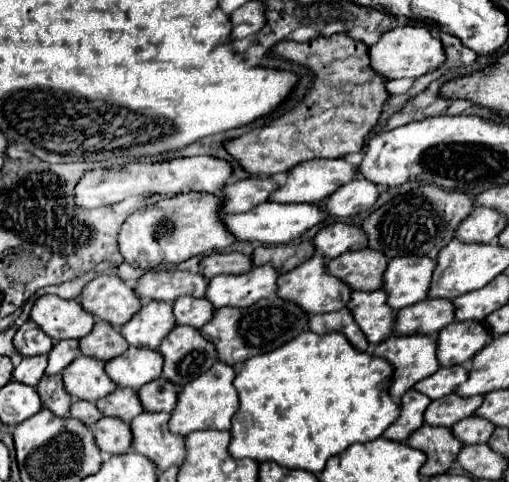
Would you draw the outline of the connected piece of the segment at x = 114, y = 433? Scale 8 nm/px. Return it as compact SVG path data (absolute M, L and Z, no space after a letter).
M99 418L93 426L93 440L103 454L121 454L129 450L129 426L123 420Z

